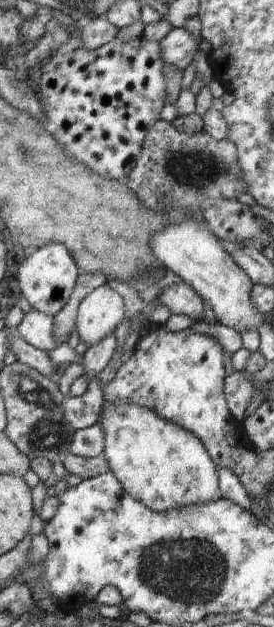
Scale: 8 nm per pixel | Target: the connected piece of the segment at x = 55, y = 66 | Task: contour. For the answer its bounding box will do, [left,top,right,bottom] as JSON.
[38,31,166,181]

